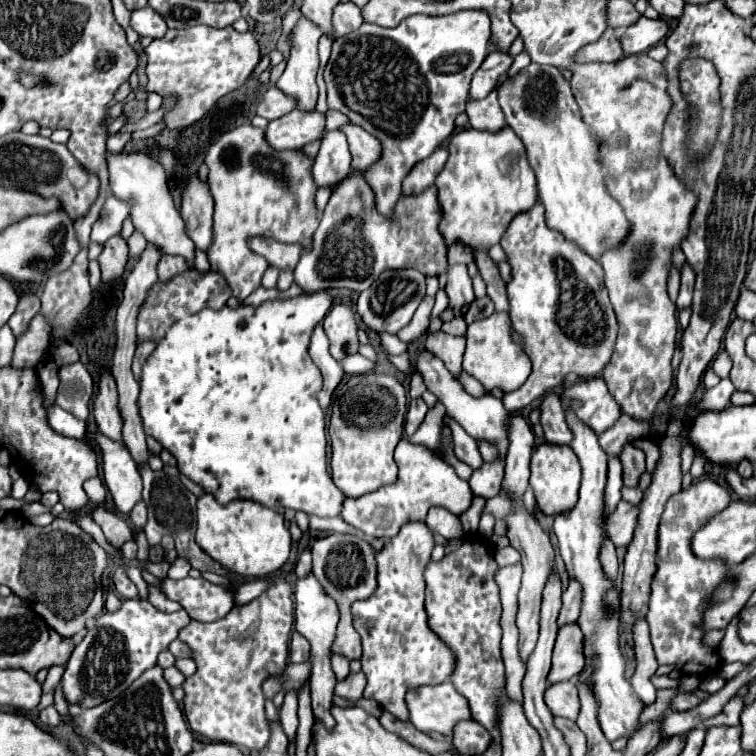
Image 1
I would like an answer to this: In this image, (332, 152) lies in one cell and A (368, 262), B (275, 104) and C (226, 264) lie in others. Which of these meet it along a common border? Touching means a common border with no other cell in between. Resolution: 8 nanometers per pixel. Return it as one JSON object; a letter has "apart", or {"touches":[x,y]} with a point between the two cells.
{"A":{"touches":[341,180]},"B":"apart","C":{"touches":[312,174]}}

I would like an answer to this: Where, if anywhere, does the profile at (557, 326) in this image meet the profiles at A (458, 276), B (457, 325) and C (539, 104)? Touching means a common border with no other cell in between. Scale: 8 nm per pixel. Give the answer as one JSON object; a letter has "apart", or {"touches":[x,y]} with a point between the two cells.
{"A":"apart","B":"apart","C":{"touches":[564,235]}}

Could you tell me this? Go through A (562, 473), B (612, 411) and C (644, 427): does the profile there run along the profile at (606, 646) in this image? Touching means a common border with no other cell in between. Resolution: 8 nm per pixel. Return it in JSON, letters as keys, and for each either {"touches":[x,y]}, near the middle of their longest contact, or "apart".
{"A":{"touches":[580,480]},"B":{"touches":[581,419]},"C":{"touches":[601,446]}}

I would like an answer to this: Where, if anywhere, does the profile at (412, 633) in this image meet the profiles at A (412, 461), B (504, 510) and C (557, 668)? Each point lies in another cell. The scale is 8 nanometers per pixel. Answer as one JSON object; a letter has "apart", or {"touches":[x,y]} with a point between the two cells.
{"A":{"touches":[402,525]},"B":"apart","C":"apart"}

